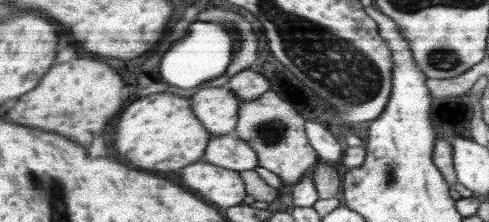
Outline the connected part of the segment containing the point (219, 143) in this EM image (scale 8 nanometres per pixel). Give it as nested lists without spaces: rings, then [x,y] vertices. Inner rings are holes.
[[[235,130],[229,134],[213,137],[201,161],[237,172],[255,170],[258,167],[256,151],[243,142]]]

